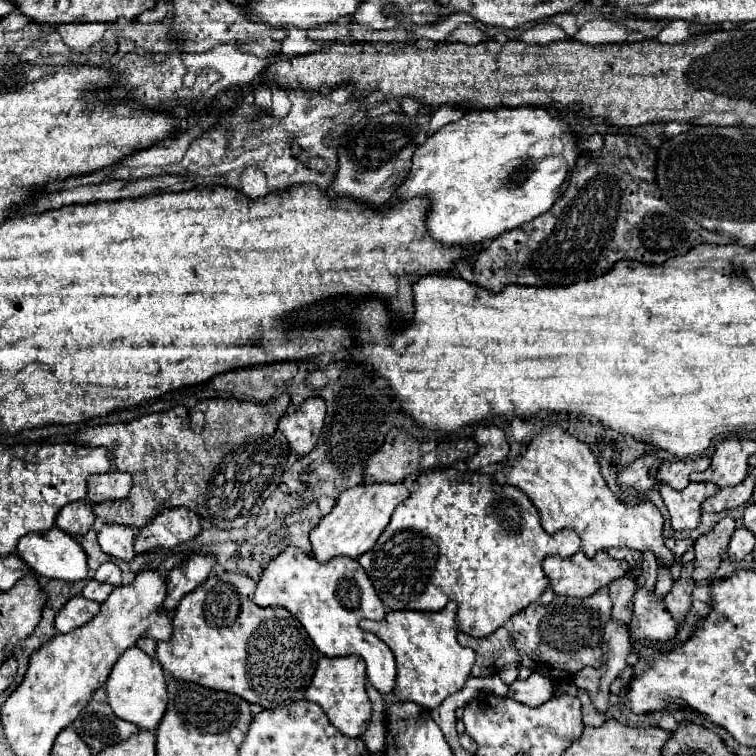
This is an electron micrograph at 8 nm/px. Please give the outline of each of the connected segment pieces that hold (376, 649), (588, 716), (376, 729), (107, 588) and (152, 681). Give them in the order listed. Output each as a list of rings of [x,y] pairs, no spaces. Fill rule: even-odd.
[[[287,548],[277,558],[269,562],[265,568],[261,580],[257,582],[255,590],[255,604],[257,606],[283,606],[287,608],[307,630],[313,644],[325,654],[325,656],[361,656],[367,664],[367,680],[381,692],[389,694],[395,684],[395,656],[389,646],[383,644],[381,638],[377,638],[373,632],[367,632],[359,628],[359,620],[363,618],[385,618],[385,606],[379,600],[369,576],[361,568],[361,564],[347,556],[337,556],[329,560],[327,564],[319,564],[313,556],[305,554],[301,548]]]
[[[579,690],[577,696],[583,704],[583,722],[589,724],[589,726],[601,726],[605,722],[605,714],[601,714],[601,712],[597,712],[597,708],[593,708],[593,704],[589,700],[589,692]]]
[[[367,684],[367,694],[373,702],[373,716],[371,716],[371,722],[369,722],[369,728],[365,730],[365,734],[361,736],[363,742],[367,744],[369,752],[379,752],[383,750],[385,746],[385,714],[383,714],[383,702],[381,702],[381,696],[379,692]]]
[[[89,580],[87,586],[83,588],[83,596],[89,600],[97,600],[97,602],[105,602],[107,596],[113,592],[113,584],[105,584],[99,580]]]
[[[137,646],[125,650],[125,654],[121,654],[117,664],[113,666],[105,690],[107,690],[111,708],[119,718],[133,722],[139,728],[145,728],[149,732],[157,730],[157,726],[167,710],[167,680],[165,680],[159,660],[147,656]]]

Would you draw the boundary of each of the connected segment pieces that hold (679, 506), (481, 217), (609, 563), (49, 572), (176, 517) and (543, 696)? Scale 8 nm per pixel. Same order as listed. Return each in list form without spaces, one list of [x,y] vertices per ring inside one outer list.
[[[691,482],[683,490],[673,490],[661,484],[661,498],[669,510],[673,530],[693,530],[701,522],[701,502],[717,492],[711,482]]]
[[[501,108],[497,112],[469,112],[465,114],[461,120],[457,122],[451,122],[443,128],[439,128],[433,136],[429,136],[421,146],[417,146],[415,154],[413,154],[413,164],[411,164],[411,170],[407,172],[407,178],[403,180],[403,184],[397,188],[395,192],[395,200],[389,202],[389,206],[393,206],[395,202],[403,202],[403,200],[411,200],[415,196],[423,196],[423,198],[429,198],[431,200],[431,206],[429,206],[429,212],[427,212],[427,230],[429,230],[429,236],[437,242],[441,242],[443,246],[483,246],[491,240],[495,240],[501,232],[509,232],[509,230],[515,230],[519,226],[523,226],[525,222],[531,222],[533,218],[541,216],[543,212],[549,210],[549,206],[553,206],[553,202],[557,200],[557,196],[561,196],[561,190],[563,188],[561,184],[567,180],[569,172],[573,170],[573,164],[577,160],[577,144],[575,144],[575,136],[569,132],[567,124],[561,122],[559,118],[551,118],[548,111],[545,108]]]
[[[605,550],[597,552],[593,558],[587,558],[583,552],[577,552],[571,558],[557,558],[557,556],[549,556],[543,560],[543,570],[551,582],[551,590],[557,596],[575,596],[575,598],[587,598],[591,596],[595,590],[609,586],[613,580],[621,578],[623,574],[627,574],[629,564],[623,560],[615,560],[611,558]]]
[[[53,526],[47,532],[23,536],[19,540],[17,554],[25,560],[25,564],[29,564],[29,568],[35,574],[41,574],[45,578],[57,578],[57,580],[65,580],[65,582],[79,582],[79,580],[85,580],[85,576],[89,572],[87,554],[81,548],[81,544],[73,536],[69,536],[67,532],[59,530],[57,526]]]
[[[173,508],[161,512],[149,522],[135,540],[135,552],[145,554],[155,548],[175,548],[201,534],[199,516],[189,508]]]
[[[533,672],[527,680],[515,680],[509,686],[507,696],[529,706],[541,706],[545,700],[553,696],[553,692],[555,692],[555,682],[543,674]]]

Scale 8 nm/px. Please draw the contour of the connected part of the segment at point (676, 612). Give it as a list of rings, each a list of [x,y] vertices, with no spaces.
[[[685,564],[683,566],[683,572],[681,572],[681,578],[673,584],[671,592],[665,596],[665,606],[669,610],[669,614],[675,618],[677,624],[683,624],[689,610],[691,610],[691,592],[695,588],[695,582],[691,578],[691,572],[693,572],[693,564]]]

